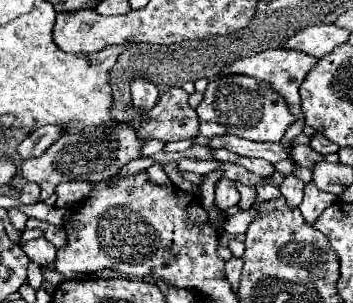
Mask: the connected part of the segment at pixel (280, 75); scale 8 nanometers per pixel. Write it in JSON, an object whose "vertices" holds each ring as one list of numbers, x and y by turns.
{"vertices":[[269,49,269,51,263,51,263,53,257,53,257,55,253,55,253,57,243,57,243,59,237,59,231,67,227,67,227,69,223,69,223,75,231,75,231,73,245,73,245,75,249,75,249,77,255,77,255,79,259,79,259,81,263,81,263,83,269,83,275,91,279,91,285,99,287,99,287,103,289,103,289,109,291,109,291,113,295,113,295,117,297,117,297,121,291,125,291,129,287,129,287,133,285,133,285,137,281,139,281,143,285,145,285,147,289,147,289,143,291,143,291,139,293,137,297,137,299,133,301,133,301,129,303,129,303,113,301,113,301,105,299,105,299,87,301,87,301,83,303,83,303,79,307,77,307,73,317,65,317,57,311,57,311,55,307,55,307,53,299,53,299,51,293,51,293,49]]}

